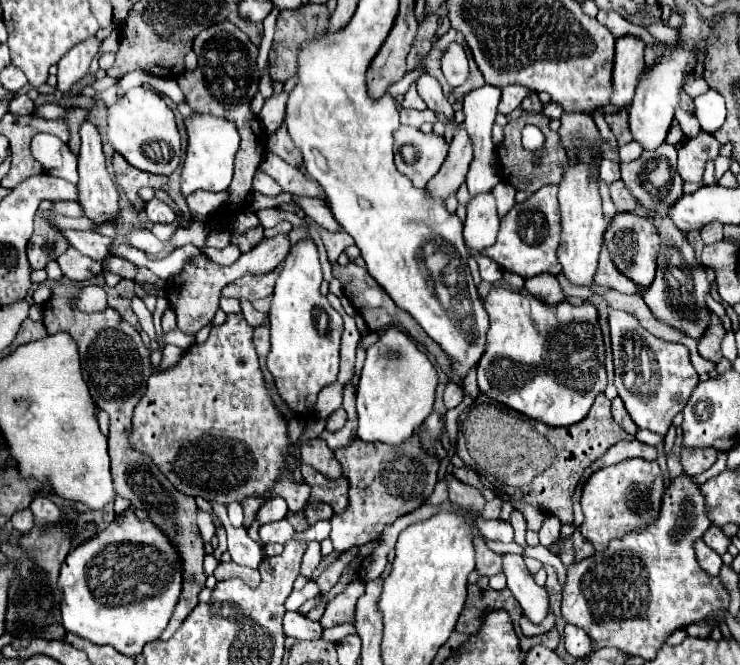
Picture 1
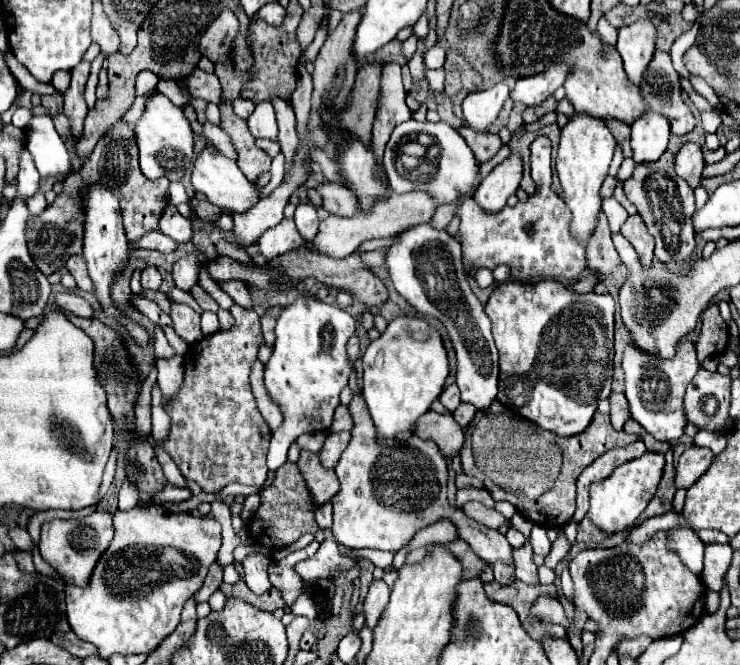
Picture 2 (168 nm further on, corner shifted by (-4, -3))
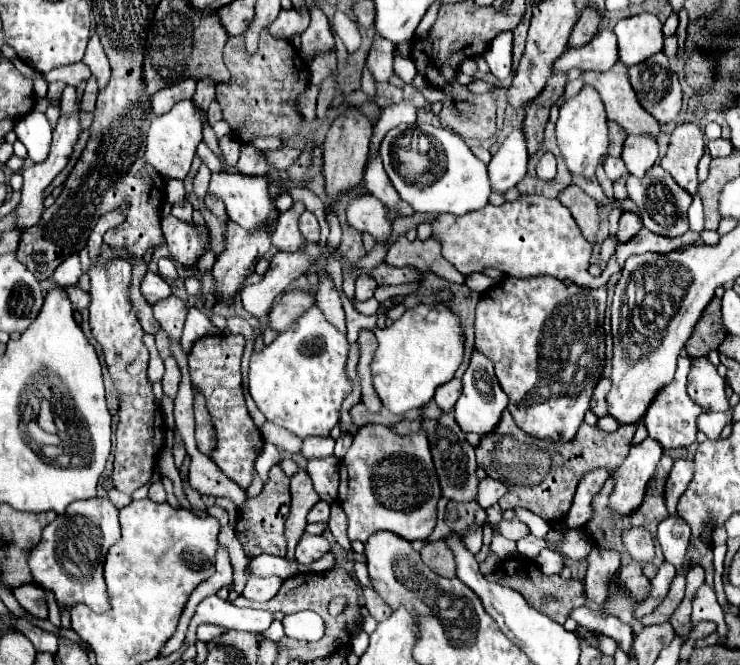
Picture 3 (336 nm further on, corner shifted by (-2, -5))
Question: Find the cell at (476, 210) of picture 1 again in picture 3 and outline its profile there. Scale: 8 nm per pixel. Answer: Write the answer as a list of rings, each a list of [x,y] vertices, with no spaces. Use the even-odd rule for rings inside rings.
[[[514,129],[504,139],[492,161],[488,163],[492,189],[502,195],[508,187],[514,187],[526,175],[526,161],[528,161],[528,151],[526,151],[524,131]]]

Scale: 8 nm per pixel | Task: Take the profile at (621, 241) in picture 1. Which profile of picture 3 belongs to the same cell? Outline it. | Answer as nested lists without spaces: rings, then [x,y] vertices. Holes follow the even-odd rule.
[[[624,211],[622,217],[620,217],[620,221],[618,221],[618,233],[616,233],[616,237],[618,237],[620,243],[626,243],[626,241],[628,241],[630,237],[634,237],[640,229],[642,229],[640,217],[638,217],[636,213],[632,213],[632,211]]]

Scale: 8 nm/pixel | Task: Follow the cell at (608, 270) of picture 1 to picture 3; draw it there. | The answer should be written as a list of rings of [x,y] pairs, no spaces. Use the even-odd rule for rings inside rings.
[[[568,185],[560,195],[558,199],[570,209],[572,217],[576,219],[582,235],[594,243],[594,235],[598,231],[598,203],[588,197],[580,187],[576,185]]]

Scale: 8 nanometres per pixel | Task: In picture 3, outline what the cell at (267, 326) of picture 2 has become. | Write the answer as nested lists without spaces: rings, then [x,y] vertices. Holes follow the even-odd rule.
[[[288,291],[270,311],[270,327],[282,333],[288,329],[300,315],[304,315],[312,305],[314,297],[306,291]]]

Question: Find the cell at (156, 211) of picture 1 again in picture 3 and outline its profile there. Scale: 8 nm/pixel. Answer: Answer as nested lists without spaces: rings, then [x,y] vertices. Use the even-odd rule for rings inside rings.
[[[168,215],[162,221],[162,233],[170,257],[184,267],[192,267],[210,249],[210,229],[206,225],[186,223]]]

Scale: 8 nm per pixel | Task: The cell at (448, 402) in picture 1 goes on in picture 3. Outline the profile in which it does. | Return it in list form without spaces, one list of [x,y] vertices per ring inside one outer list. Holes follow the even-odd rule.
[[[452,379],[446,385],[440,385],[436,389],[434,399],[440,405],[440,409],[444,409],[444,413],[450,413],[452,407],[454,407],[454,403],[458,401],[460,393],[462,393],[462,381],[460,379]]]

